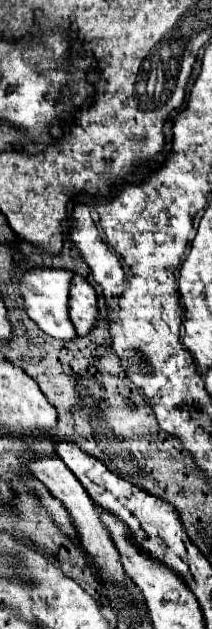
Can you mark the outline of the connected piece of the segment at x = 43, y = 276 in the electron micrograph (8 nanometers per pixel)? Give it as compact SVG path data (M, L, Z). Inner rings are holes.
M32 268L30 272L20 276L18 288L20 296L24 298L24 310L26 314L38 324L40 330L50 334L52 338L60 340L70 340L76 338L76 330L70 322L68 316L68 290L70 290L70 278L74 274L70 270L60 270L60 268Z

